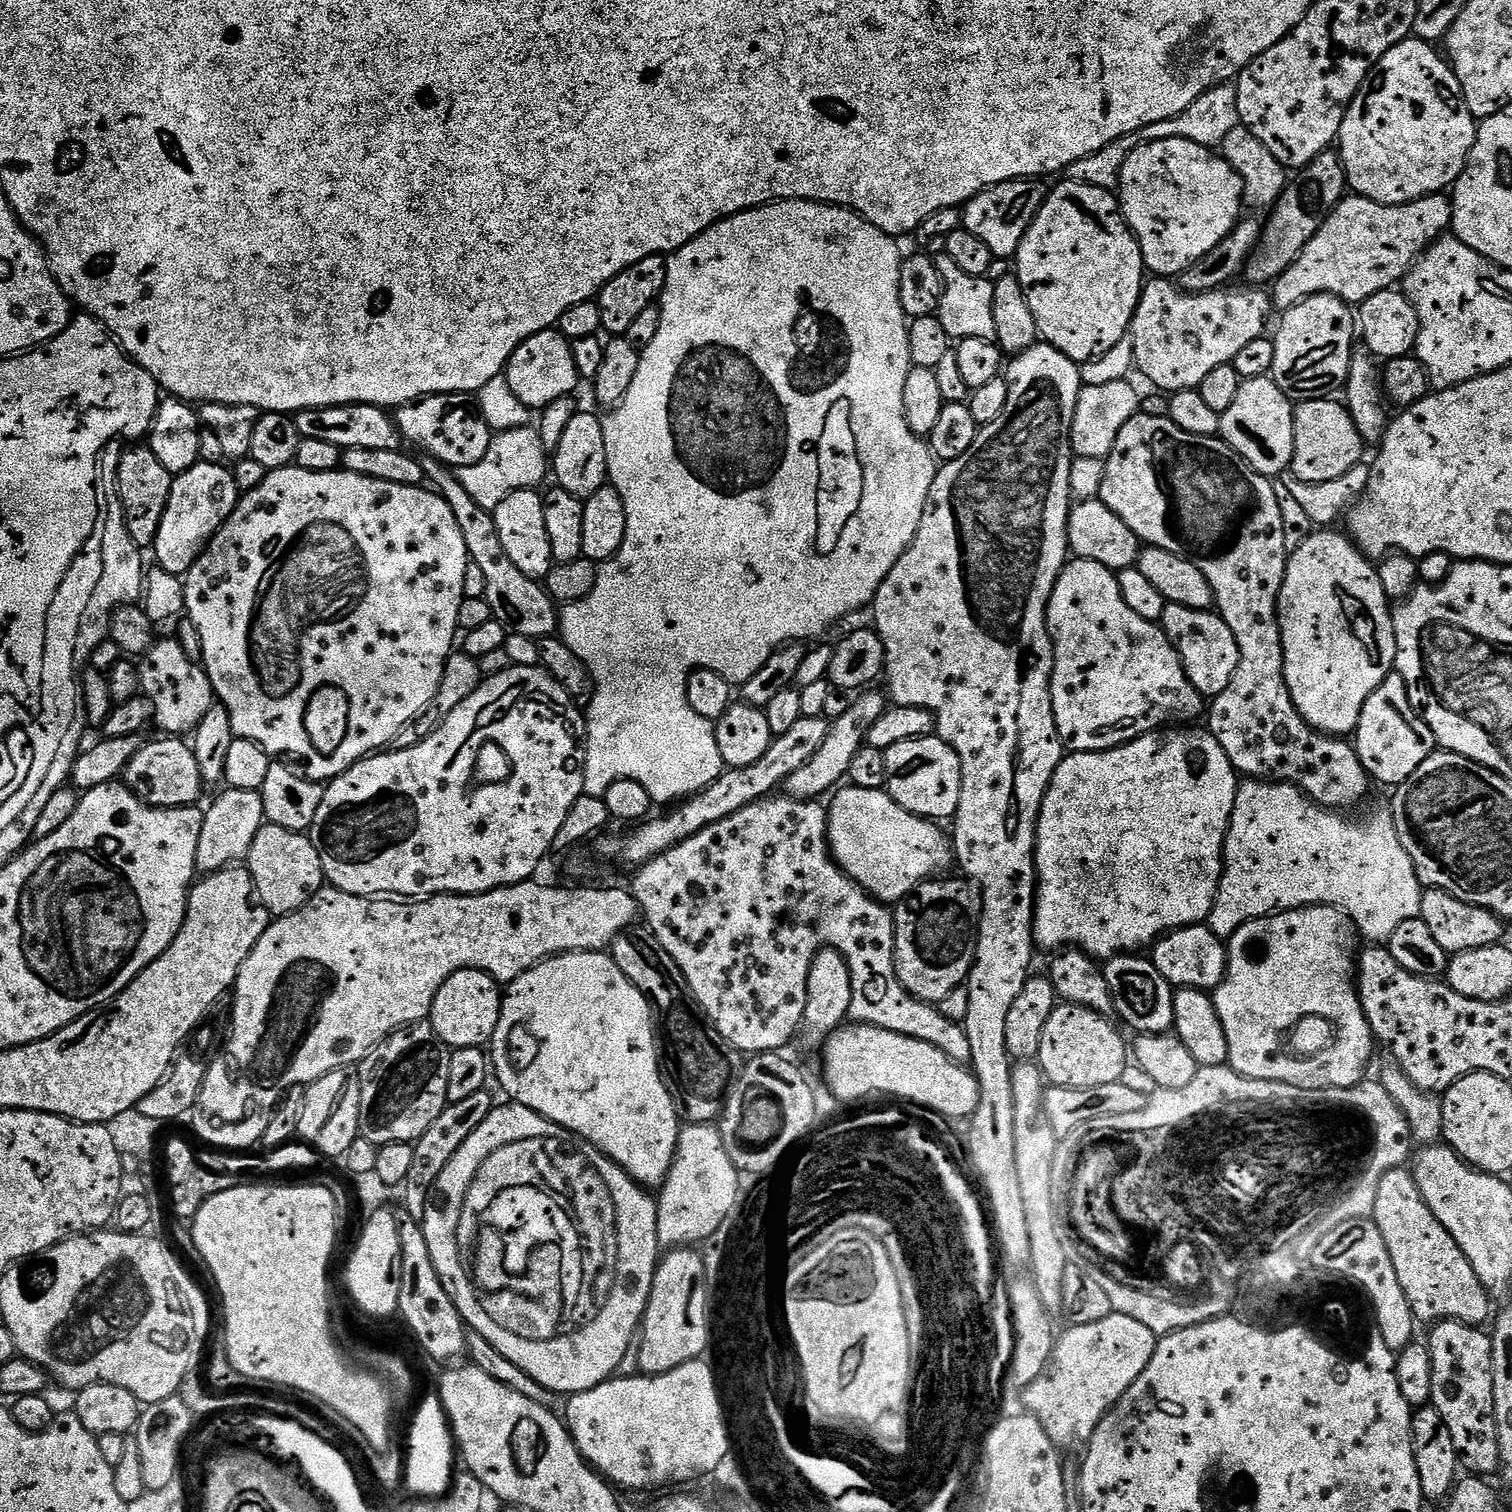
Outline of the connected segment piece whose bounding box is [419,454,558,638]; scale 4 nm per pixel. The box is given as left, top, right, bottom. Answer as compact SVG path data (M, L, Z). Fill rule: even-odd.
M427 454L421 455L419 462L427 483L444 497L450 510L454 510L454 518L458 521L458 528L462 530L462 538L466 538L469 561L477 564L486 577L484 599L488 601L493 617L501 620L505 628L518 636L543 638L553 635L558 628L557 605L541 581L531 580L529 576L522 574L522 570L518 570L518 566L514 566L514 562L510 562L510 558L506 558L506 550L502 550L502 538L498 538L495 515L482 510L482 506L478 506L478 502L474 502L474 498L466 494L466 486L462 486L453 469Z

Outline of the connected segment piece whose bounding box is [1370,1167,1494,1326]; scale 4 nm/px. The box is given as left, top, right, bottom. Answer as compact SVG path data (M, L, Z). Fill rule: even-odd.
M1407 1167L1382 1174L1370 1219L1378 1226L1386 1250L1390 1250L1390 1262L1394 1262L1398 1282L1402 1282L1402 1290L1417 1321L1461 1320L1464 1324L1477 1326L1485 1323L1488 1311L1494 1307L1493 1301L1458 1242L1450 1238L1446 1226L1442 1226L1442 1222L1434 1218L1430 1206L1426 1206Z

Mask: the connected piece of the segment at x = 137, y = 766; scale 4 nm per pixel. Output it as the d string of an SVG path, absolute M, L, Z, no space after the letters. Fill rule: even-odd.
M166 736L156 742L141 745L139 752L124 769L123 779L128 788L145 804L155 808L193 807L204 790L195 749L181 737Z

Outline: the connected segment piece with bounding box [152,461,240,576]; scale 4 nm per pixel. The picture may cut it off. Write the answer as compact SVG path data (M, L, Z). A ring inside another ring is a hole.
M199 461L190 470L179 473L172 481L170 502L152 547L153 553L156 552L157 565L170 573L187 575L209 541L228 520L239 497L239 488L225 465Z

